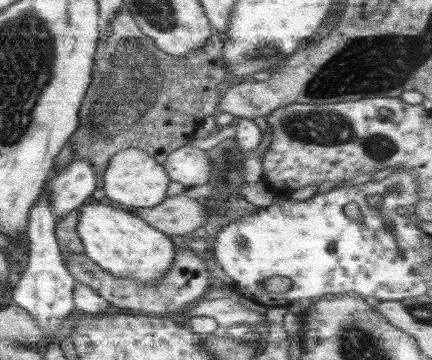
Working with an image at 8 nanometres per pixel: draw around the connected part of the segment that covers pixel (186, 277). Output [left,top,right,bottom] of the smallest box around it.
[65,244,214,315]

